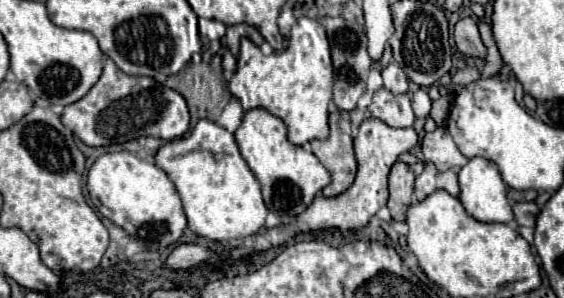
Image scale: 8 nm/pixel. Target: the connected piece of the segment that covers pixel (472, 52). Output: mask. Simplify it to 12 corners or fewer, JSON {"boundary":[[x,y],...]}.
{"boundary":[[464,17],[454,27],[454,41],[464,57],[486,59],[476,21]]}

